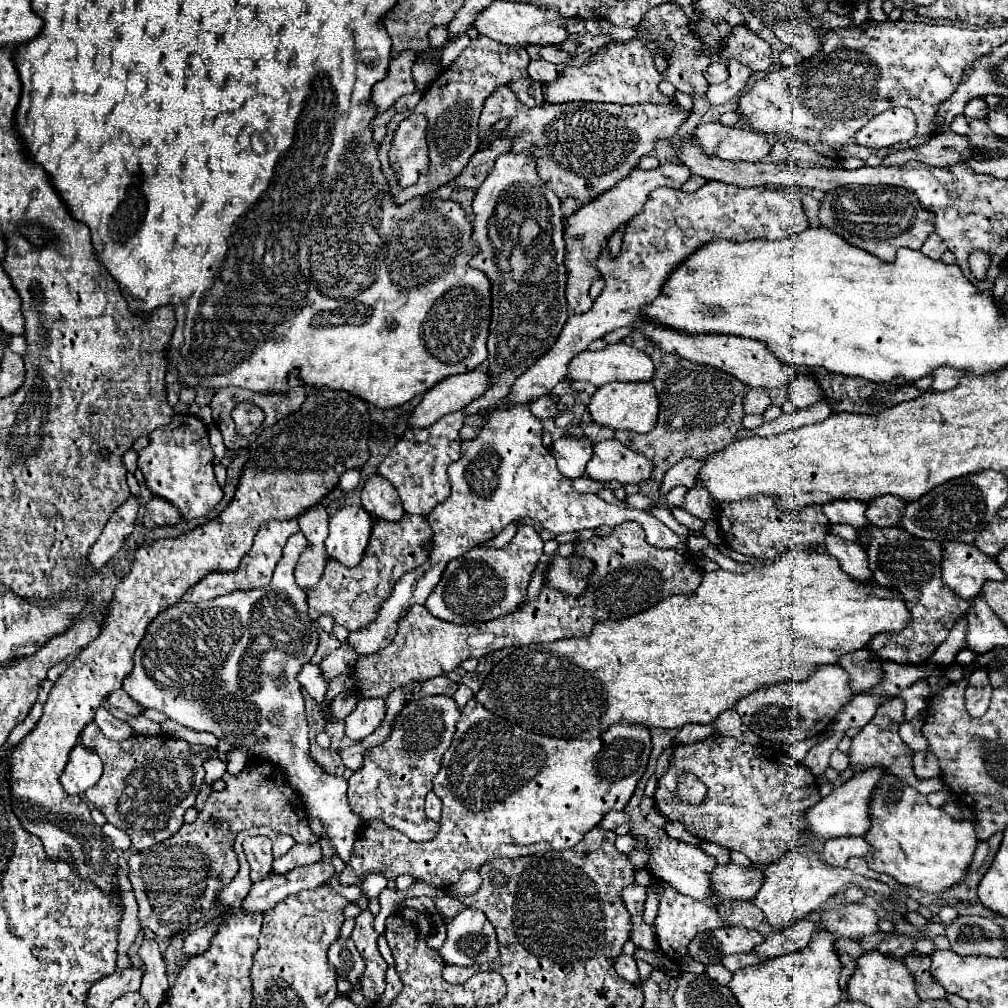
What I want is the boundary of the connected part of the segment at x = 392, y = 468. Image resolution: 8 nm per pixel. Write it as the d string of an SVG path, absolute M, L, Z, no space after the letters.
M454 411L426 429L406 429L390 455L380 463L378 473L396 487L406 513L428 515L438 503L442 503L450 495L450 481L446 469L452 461L460 459L458 431L462 429L462 419L464 413Z

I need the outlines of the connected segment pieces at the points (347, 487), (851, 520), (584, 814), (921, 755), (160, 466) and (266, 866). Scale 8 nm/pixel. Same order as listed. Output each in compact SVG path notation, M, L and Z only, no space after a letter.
M356 467L356 469L348 469L348 471L340 477L336 489L338 489L338 491L344 491L344 493L350 493L350 491L358 485L358 481L360 481L360 469L358 469L358 467Z
M832 501L822 505L822 509L830 523L846 523L852 525L856 531L864 531L864 527L870 525L864 501Z
M472 697L462 707L452 745L444 753L442 769L434 777L434 793L440 793L442 799L438 835L430 841L414 843L384 823L366 825L354 843L350 867L340 875L340 885L364 881L370 873L382 873L386 879L408 873L432 887L446 889L456 883L464 871L480 869L488 859L518 859L542 851L570 849L594 829L606 813L622 811L626 807L638 779L646 771L650 749L650 733L644 725L616 723L592 741L564 741L522 731L522 727L492 715Z
M926 751L914 753L914 775L916 775L920 781L940 777L940 767L938 767L936 755L926 753Z
M174 415L172 423L152 431L150 445L140 451L138 467L144 473L144 479L146 479L146 485L150 487L150 491L154 495L158 495L158 497L164 497L172 505L176 505L180 509L182 517L186 521L192 521L192 519L196 519L200 515L206 515L222 499L222 489L220 489L220 485L218 485L218 481L214 477L212 461L214 461L214 453L212 453L210 441L208 441L208 429L206 429L204 421L198 419L196 415Z
M250 837L244 843L244 851L252 869L252 877L268 875L272 867L272 841L266 837Z

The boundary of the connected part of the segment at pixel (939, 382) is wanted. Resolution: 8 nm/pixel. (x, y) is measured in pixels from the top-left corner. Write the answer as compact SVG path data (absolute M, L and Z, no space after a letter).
M940 367L934 373L932 389L936 389L936 391L948 391L948 389L952 389L952 387L956 387L960 383L960 377L962 377L962 371L954 371L952 367Z

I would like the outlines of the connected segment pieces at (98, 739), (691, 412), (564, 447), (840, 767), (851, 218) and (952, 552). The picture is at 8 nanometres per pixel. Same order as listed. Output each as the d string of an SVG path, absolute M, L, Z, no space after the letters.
M88 723L88 727L84 727L82 743L92 747L104 761L100 781L84 793L86 801L98 807L106 815L108 823L126 831L138 851L172 837L182 827L182 817L186 809L194 807L196 795L204 783L202 761L206 757L216 757L214 751L190 755L188 741L174 739L164 733L136 735L120 743L110 741L96 723Z
M638 331L624 337L622 341L648 353L654 361L656 371L652 383L660 397L660 419L658 425L646 435L632 431L614 431L614 437L654 463L652 479L662 481L664 473L686 457L704 459L710 453L720 451L736 441L738 431L744 429L742 399L750 391L748 385L724 371L702 367L686 359L672 359L672 355L664 355L660 349L656 351L656 347Z
M560 437L550 451L558 461L558 471L568 479L576 479L584 475L586 463L592 457L592 441L588 437Z
M834 749L832 755L830 755L830 765L836 769L836 771L844 771L848 767L848 757L840 751L840 749Z
M856 185L828 191L820 205L818 219L822 227L838 233L850 245L860 247L886 263L894 261L896 249L900 247L920 249L926 237L934 231L934 221L930 221L934 219L932 211L924 209L916 195L912 195L908 189L888 185Z
M942 543L942 547L942 579L962 599L972 601L982 591L982 585L988 579L1004 581L1004 571L990 555L984 555L976 545Z

